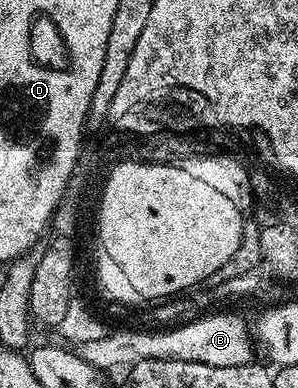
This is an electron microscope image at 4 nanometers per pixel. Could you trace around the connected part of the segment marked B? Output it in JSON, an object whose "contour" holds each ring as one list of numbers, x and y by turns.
{"contour":[[210,313,207,317,198,317,195,321,186,321,175,329,161,327,153,332,144,330,129,331,121,336,112,331,104,339,77,346,76,353,81,360,92,363,92,367,103,371,129,367,144,363,148,359,176,359,192,363,208,363,208,367,240,367,255,360,252,333,234,313]]}

